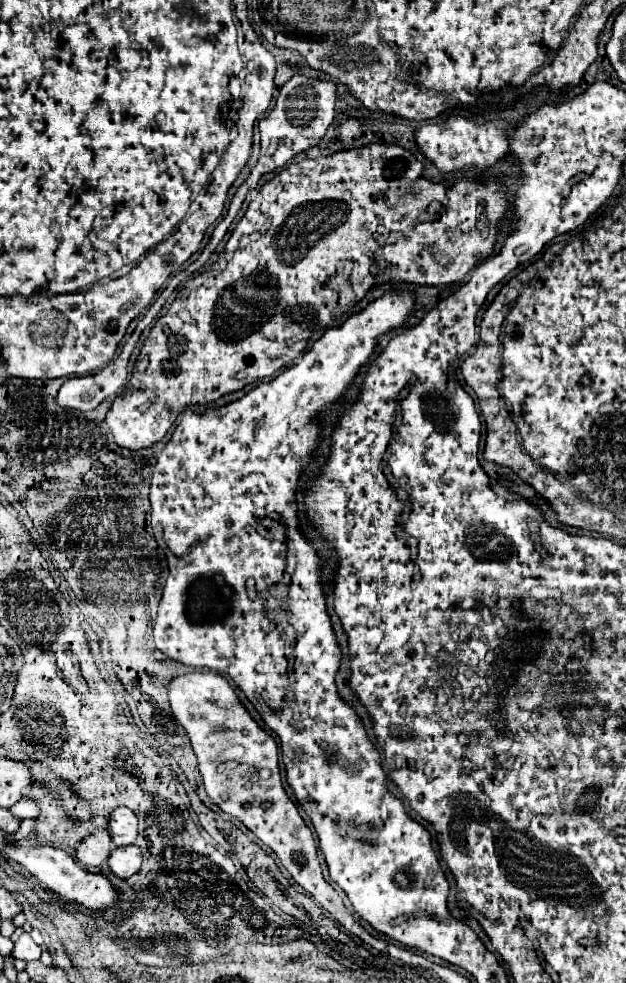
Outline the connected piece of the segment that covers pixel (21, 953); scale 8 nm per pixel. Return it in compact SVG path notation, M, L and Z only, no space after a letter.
M23 934L23 936L15 942L13 956L19 958L19 960L25 960L25 962L39 960L39 958L41 958L41 948L33 942L33 938L31 938L29 934Z

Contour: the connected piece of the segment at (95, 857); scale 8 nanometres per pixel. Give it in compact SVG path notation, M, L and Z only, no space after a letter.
M99 830L97 834L91 834L87 836L81 846L77 848L77 862L81 866L99 866L99 868L105 868L107 866L107 856L111 854L111 836L107 830Z

